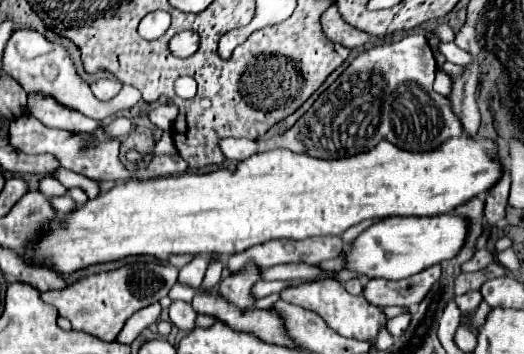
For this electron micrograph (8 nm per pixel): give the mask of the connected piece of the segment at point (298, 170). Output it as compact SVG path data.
M460 135L442 143L434 151L404 151L390 141L380 141L374 149L344 159L314 159L290 149L256 153L240 161L236 171L218 169L212 173L180 173L148 181L124 181L114 189L48 225L48 233L32 247L40 263L66 275L88 265L118 261L128 255L152 255L166 261L176 253L190 255L232 255L272 239L308 239L324 235L342 235L348 227L364 219L387 217L428 217L452 213L472 197L490 191L502 177L504 165L498 157L498 145L488 137Z

